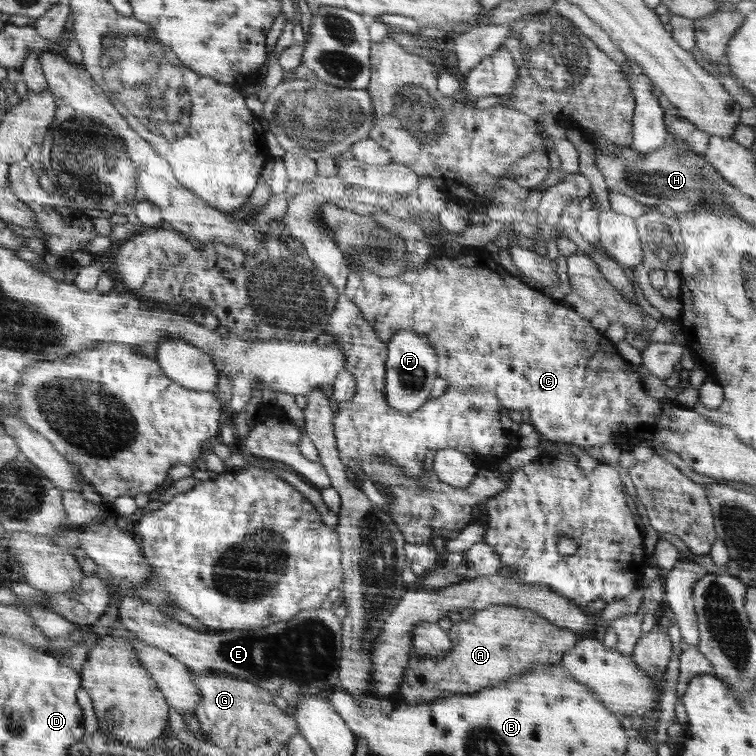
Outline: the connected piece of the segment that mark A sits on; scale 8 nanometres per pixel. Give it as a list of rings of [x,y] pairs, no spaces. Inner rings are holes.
[[[491,605],[485,610],[476,611],[468,620],[453,624],[449,632],[453,645],[448,654],[432,656],[415,650],[409,658],[409,664],[406,665],[405,675],[399,688],[406,704],[414,706],[434,701],[436,698],[450,698],[458,694],[473,695],[486,688],[504,683],[506,679],[516,677],[516,675],[528,673],[535,668],[536,664],[559,663],[562,654],[569,652],[578,640],[576,632],[570,632],[570,629],[556,626],[556,632],[554,632],[553,623],[546,618],[540,618],[536,611],[502,605]],[[554,634],[556,634],[556,658],[552,656]]]

